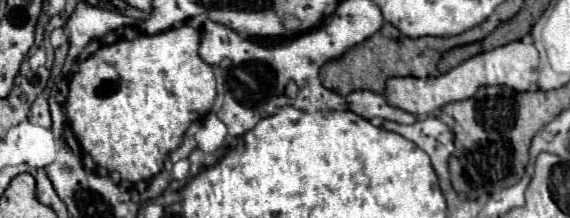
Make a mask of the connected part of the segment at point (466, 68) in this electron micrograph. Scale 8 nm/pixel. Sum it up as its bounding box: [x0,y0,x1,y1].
[385,41,539,117]

